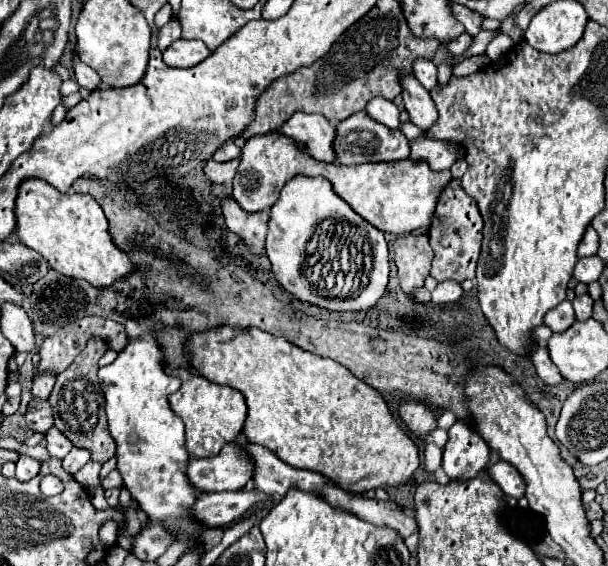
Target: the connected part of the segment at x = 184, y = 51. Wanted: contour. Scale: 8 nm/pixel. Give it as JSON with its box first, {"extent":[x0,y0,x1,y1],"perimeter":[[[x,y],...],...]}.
{"extent":[163,38,211,68],"perimeter":[[[179,38],[163,52],[163,60],[167,66],[173,66],[173,68],[191,68],[203,62],[209,54],[211,50],[201,40]]]}

